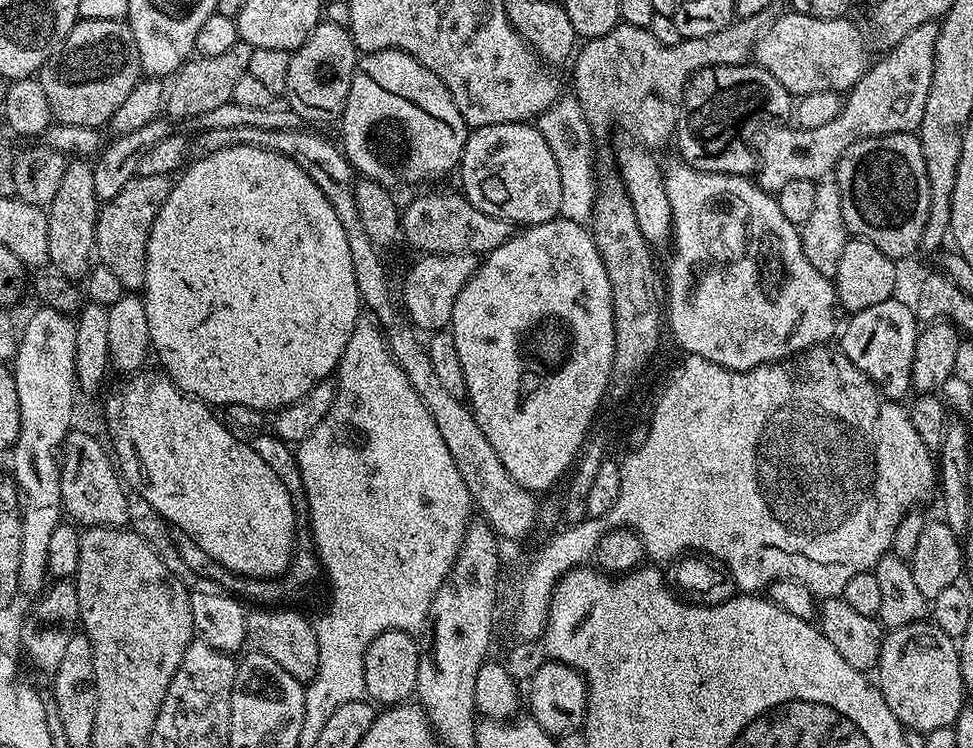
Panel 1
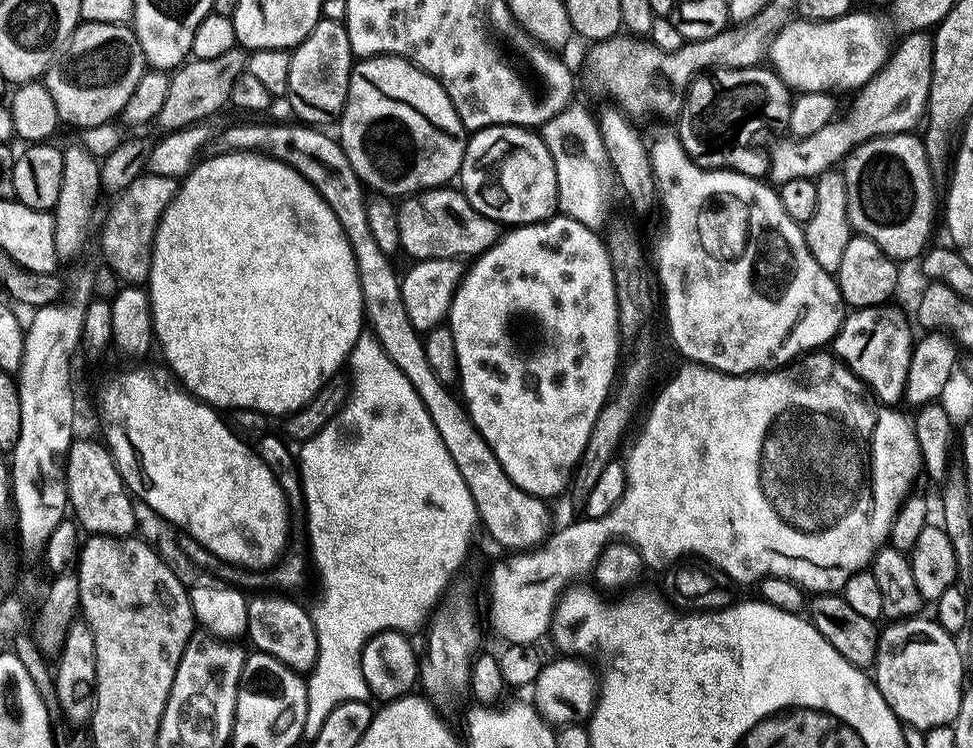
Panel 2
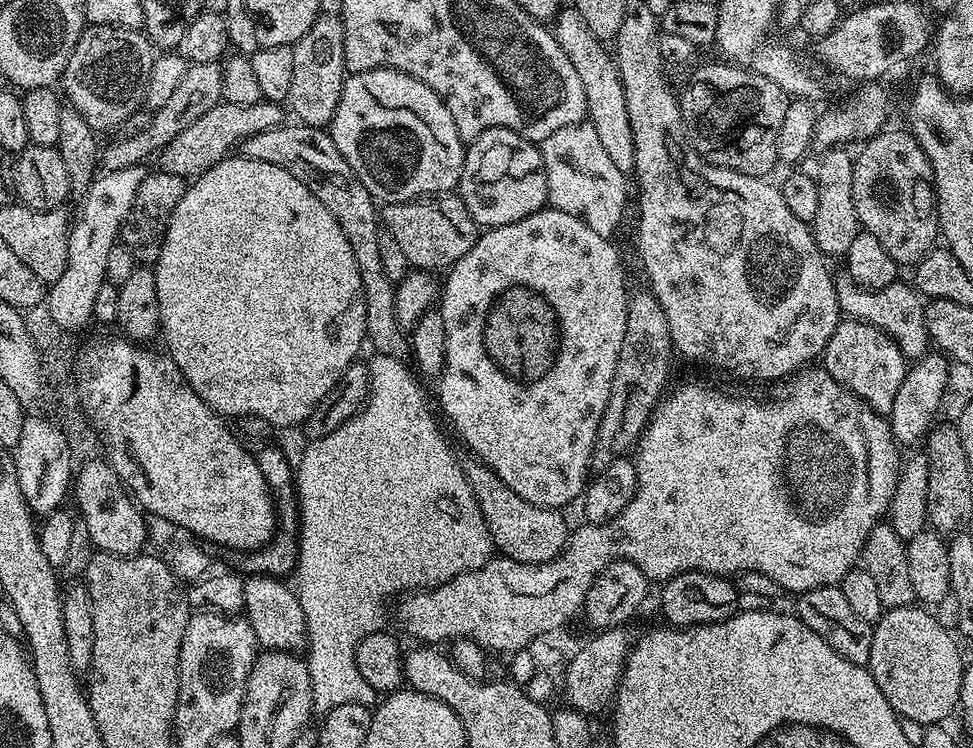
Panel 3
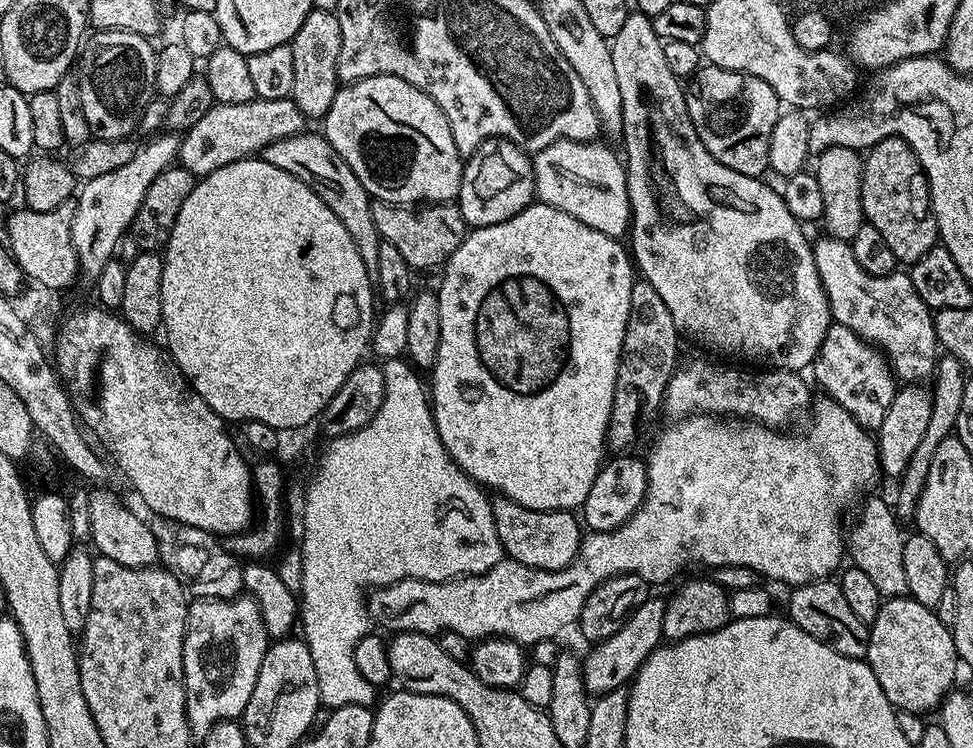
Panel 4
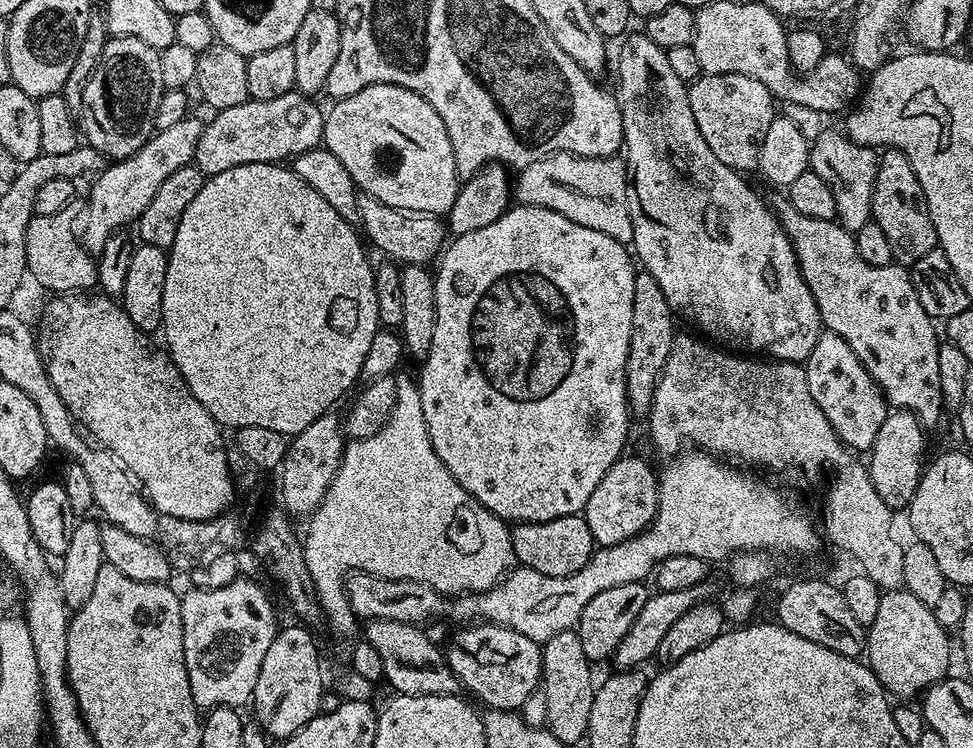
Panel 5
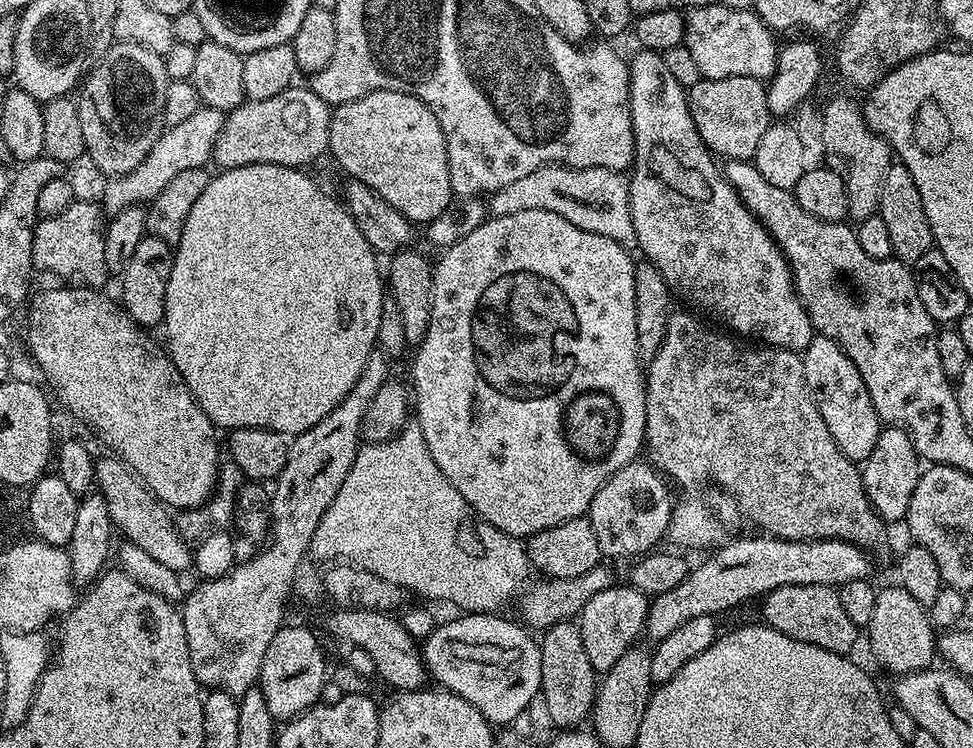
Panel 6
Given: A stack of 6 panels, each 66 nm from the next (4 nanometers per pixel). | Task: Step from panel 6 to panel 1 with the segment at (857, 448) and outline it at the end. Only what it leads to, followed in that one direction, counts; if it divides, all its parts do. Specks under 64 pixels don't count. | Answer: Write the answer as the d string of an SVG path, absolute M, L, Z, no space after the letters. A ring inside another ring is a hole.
M893 298L886 302L878 302L878 306L870 306L861 312L851 313L847 318L849 319L848 325L845 328L843 325L838 336L838 341L840 340L839 351L844 352L846 358L850 358L850 362L854 362L854 366L858 366L858 370L862 370L862 374L870 377L888 399L897 402L903 401L905 399L903 396L907 392L913 391L914 346L918 335L918 321L913 305L911 303L903 304L900 298Z

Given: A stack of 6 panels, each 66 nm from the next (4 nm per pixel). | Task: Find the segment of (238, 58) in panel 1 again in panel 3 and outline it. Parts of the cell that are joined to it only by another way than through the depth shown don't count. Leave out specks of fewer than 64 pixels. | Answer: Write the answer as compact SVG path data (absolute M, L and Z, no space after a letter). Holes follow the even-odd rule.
M202 62L201 64L189 64L186 75L182 77L182 82L173 91L172 96L161 108L155 109L151 113L150 122L143 131L132 138L123 138L122 141L109 139L109 144L99 149L98 156L102 161L104 172L114 170L126 170L143 165L147 156L155 157L163 148L170 146L182 130L189 128L193 122L198 122L206 110L214 110L214 106L222 100L222 67L214 62Z

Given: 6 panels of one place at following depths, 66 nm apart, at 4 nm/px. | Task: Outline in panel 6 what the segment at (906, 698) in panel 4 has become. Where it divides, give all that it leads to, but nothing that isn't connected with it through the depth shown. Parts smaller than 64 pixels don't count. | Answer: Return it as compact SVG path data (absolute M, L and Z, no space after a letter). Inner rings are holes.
M899 586L893 588L881 587L874 602L874 618L870 618L866 629L868 644L876 655L876 660L884 668L889 668L892 674L906 672L923 672L933 667L938 656L938 632L925 605L914 602L910 594Z

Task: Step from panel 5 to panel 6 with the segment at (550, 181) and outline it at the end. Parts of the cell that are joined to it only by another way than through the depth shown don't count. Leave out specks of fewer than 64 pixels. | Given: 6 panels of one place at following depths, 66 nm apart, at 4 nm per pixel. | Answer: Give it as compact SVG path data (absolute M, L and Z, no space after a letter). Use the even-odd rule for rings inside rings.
M545 164L532 174L526 174L526 178L518 178L518 182L510 182L510 186L491 193L486 200L487 215L494 217L518 214L518 210L550 210L566 218L566 222L574 222L578 230L590 230L590 234L602 234L602 238L610 238L623 248L632 250L636 248L636 235L634 222L630 218L628 181L629 177L625 173L605 168L566 168L563 164Z

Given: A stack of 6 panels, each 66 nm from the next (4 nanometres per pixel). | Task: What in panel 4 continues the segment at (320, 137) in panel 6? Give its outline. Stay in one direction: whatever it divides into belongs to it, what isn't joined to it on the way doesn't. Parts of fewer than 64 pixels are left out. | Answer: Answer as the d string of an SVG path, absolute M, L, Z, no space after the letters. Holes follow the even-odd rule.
M257 98L250 102L238 102L237 104L213 103L212 108L206 110L206 114L202 114L202 118L198 118L198 122L194 122L194 126L190 126L187 132L180 136L178 164L179 167L190 170L190 174L203 178L214 170L222 170L222 166L230 166L230 162L255 157L264 145L274 142L278 138L297 136L298 133L305 131L305 128L306 117L290 98L286 100L282 98L274 98L273 100Z

